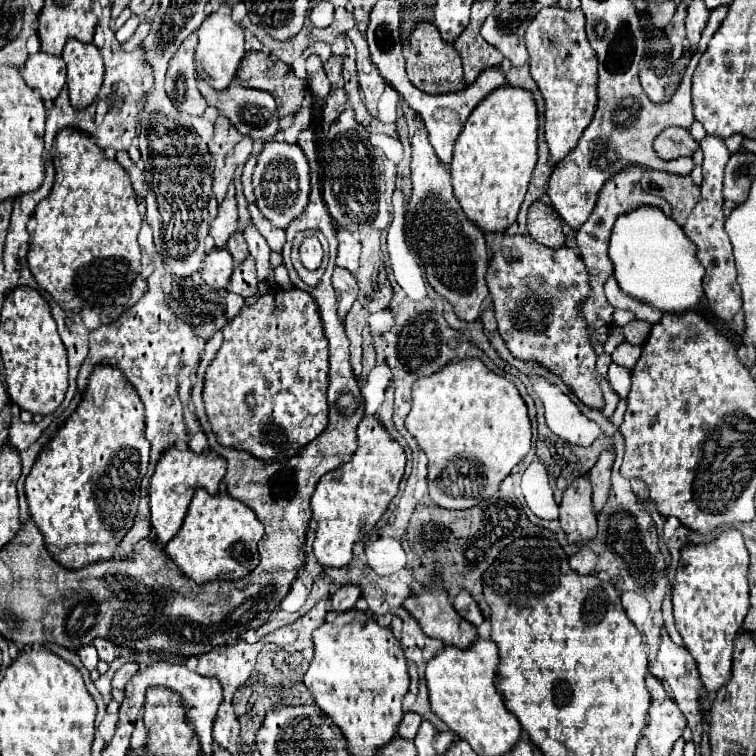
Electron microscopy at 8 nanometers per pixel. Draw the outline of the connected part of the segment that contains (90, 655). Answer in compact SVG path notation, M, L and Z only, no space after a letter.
M89 644L89 646L83 646L83 648L79 650L79 656L81 656L81 662L83 662L83 666L85 666L89 672L97 668L97 662L99 662L99 658L97 658L97 650L95 650L95 646L93 646L93 644Z

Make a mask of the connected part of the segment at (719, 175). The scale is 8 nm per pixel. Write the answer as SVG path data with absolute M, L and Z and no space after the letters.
M707 136L701 142L701 150L705 154L703 160L703 182L701 182L701 200L689 214L683 232L685 236L695 244L697 248L697 260L705 268L703 276L703 290L709 300L709 308L713 314L717 314L723 320L731 320L735 312L741 308L741 290L737 284L737 274L735 274L735 262L733 262L733 248L727 232L723 230L725 224L725 214L723 214L723 170L725 164L729 162L729 150L725 148L725 142L721 138L711 138Z

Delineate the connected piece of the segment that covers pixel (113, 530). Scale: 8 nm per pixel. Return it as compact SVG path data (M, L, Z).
M95 366L87 390L75 414L59 428L57 436L43 448L25 480L29 514L45 538L45 548L65 568L83 568L111 560L123 536L131 530L139 504L139 486L147 472L149 442L145 438L143 402L115 366Z

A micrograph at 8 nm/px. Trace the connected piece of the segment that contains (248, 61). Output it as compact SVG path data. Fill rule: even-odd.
M247 52L237 70L237 78L247 88L273 94L279 118L295 114L303 104L305 84L285 62L273 62L263 52Z

